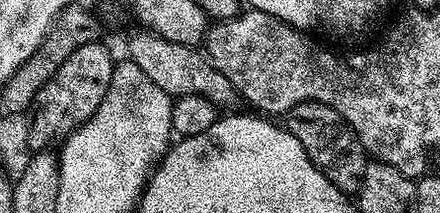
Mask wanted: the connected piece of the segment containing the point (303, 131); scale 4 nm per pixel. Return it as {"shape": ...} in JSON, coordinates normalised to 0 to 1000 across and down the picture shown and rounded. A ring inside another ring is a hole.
{"shape":[[[686,474],[650,531],[648,601],[680,657],[700,746],[716,765],[748,859],[757,859],[757,878],[791,915],[814,911],[830,840],[836,742],[825,676],[770,526],[727,474]]]}

